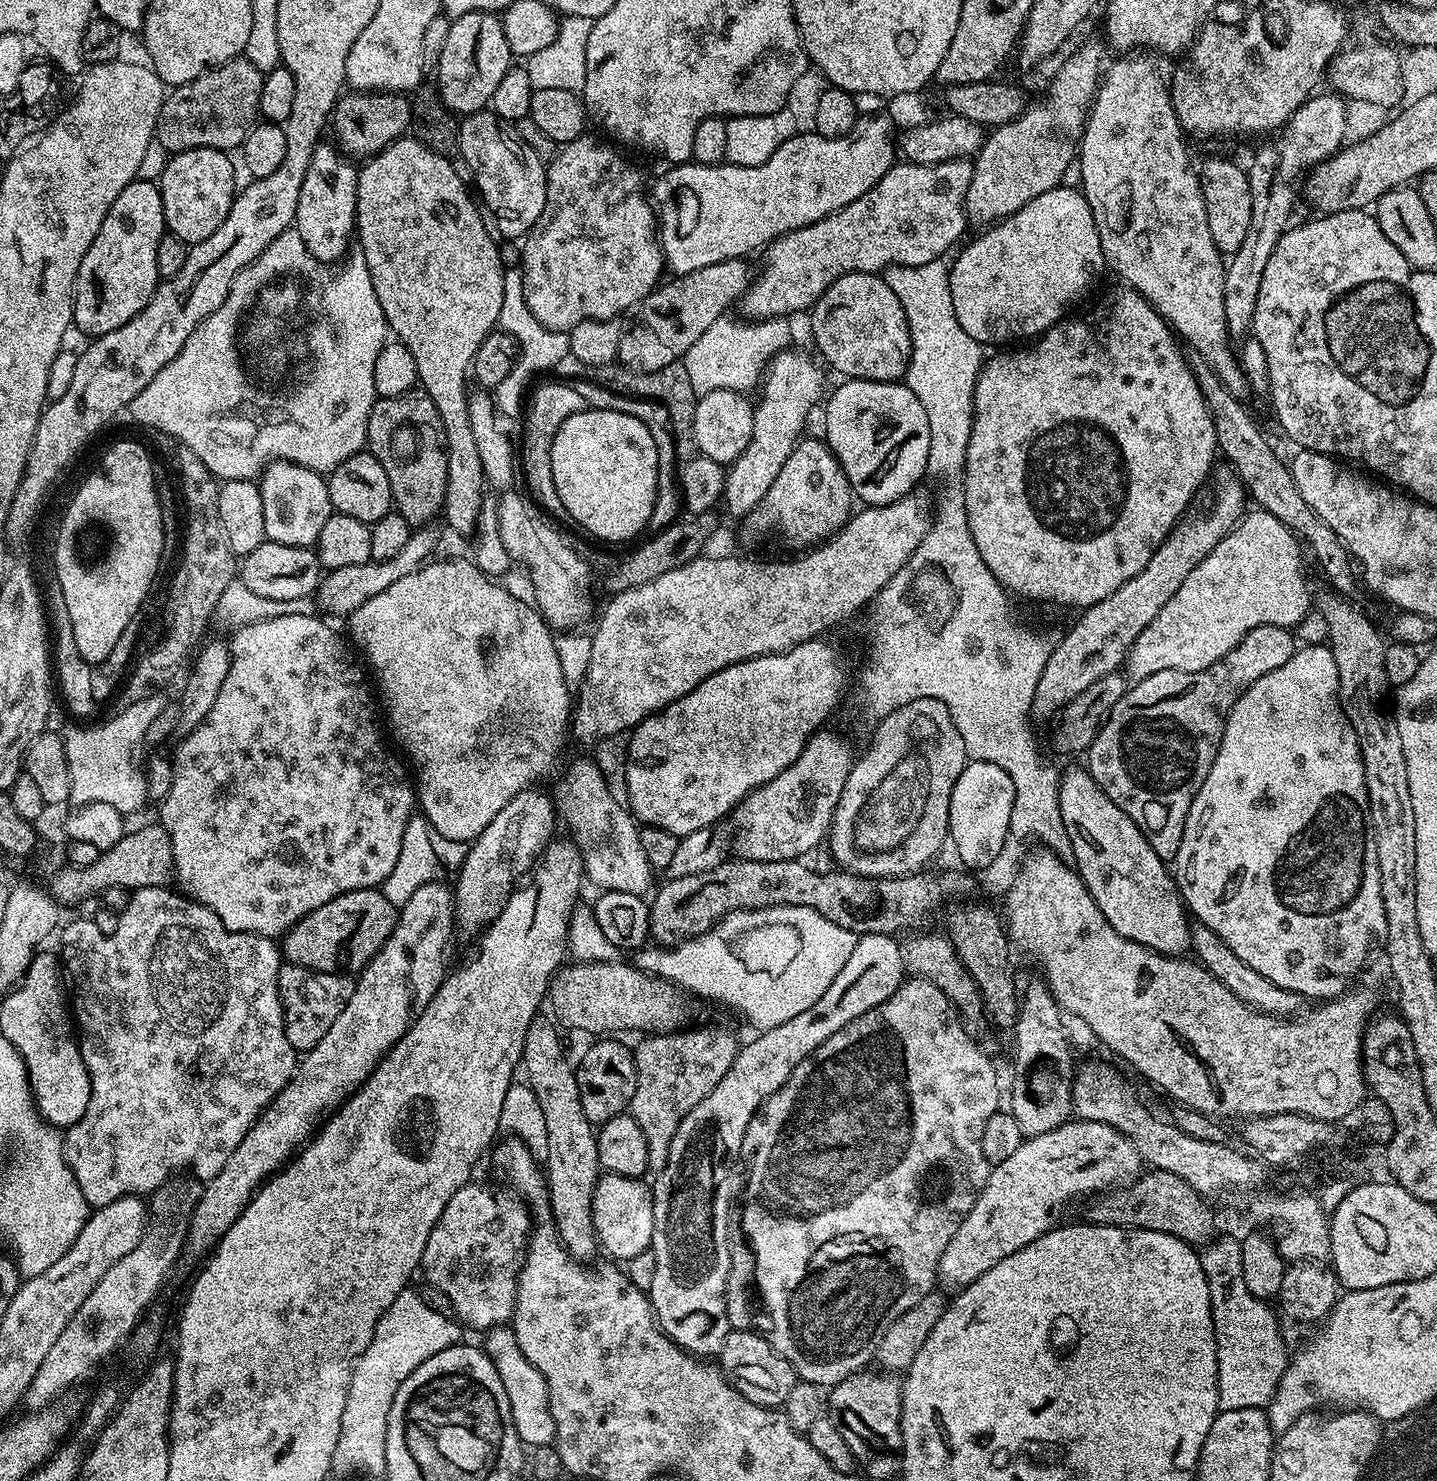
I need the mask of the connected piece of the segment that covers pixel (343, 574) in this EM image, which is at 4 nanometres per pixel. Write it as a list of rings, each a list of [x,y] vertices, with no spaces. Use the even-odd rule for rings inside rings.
[[[432,526],[417,527],[413,531],[412,537],[406,542],[406,546],[402,546],[402,550],[398,550],[398,554],[394,554],[394,558],[389,560],[371,559],[366,564],[331,569],[321,579],[318,589],[321,606],[332,616],[347,618],[352,615],[354,610],[358,610],[358,606],[362,606],[362,602],[370,602],[370,598],[374,598],[374,594],[382,594],[382,590],[390,590],[390,586],[394,586],[394,582],[406,578],[406,574],[414,574],[418,570],[422,570],[424,565],[437,555],[437,553],[435,554],[436,543],[439,542],[440,536],[434,529],[435,527]]]

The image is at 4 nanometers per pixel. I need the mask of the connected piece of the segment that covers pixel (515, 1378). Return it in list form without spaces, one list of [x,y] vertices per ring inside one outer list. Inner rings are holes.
[[[511,1327],[487,1329],[485,1336],[488,1337],[482,1341],[482,1347],[488,1353],[494,1364],[494,1370],[498,1372],[498,1378],[502,1380],[502,1386],[506,1389],[506,1398],[510,1402],[510,1416],[521,1445],[529,1449],[551,1445],[556,1439],[556,1427],[548,1409],[546,1380],[542,1378],[542,1374],[538,1374],[538,1370],[534,1370],[534,1366],[530,1366],[526,1354],[518,1350],[518,1342]]]

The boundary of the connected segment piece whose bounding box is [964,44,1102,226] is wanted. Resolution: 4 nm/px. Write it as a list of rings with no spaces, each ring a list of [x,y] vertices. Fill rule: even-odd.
[[[1084,44],[1081,48],[1076,48],[1068,56],[1068,61],[1061,66],[1056,72],[1056,77],[1048,84],[1048,93],[1041,98],[1040,101],[1029,103],[1024,109],[1022,115],[1014,118],[1008,124],[1002,124],[999,128],[993,128],[987,133],[984,145],[980,147],[980,151],[976,153],[972,160],[972,177],[970,178],[970,186],[966,190],[966,198],[964,199],[964,215],[967,223],[980,224],[979,226],[991,226],[997,224],[1000,220],[1005,220],[1010,214],[1014,214],[1018,210],[1022,210],[1022,206],[1026,206],[1026,202],[1034,202],[1034,198],[1038,198],[1038,194],[1046,194],[1050,190],[1061,187],[1061,180],[1066,168],[1077,159],[1078,145],[1080,137],[1084,134],[1084,125],[1088,118],[1090,105],[1098,91],[1098,85],[1102,80],[1102,64],[1100,68],[1100,48],[1096,44]]]

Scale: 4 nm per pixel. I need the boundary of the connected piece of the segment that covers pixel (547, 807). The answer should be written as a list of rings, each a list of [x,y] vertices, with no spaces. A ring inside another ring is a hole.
[[[530,787],[525,792],[519,792],[514,794],[514,798],[510,798],[510,802],[506,802],[506,806],[502,806],[502,810],[498,810],[498,814],[494,814],[494,822],[490,822],[490,826],[486,826],[486,830],[482,830],[482,834],[477,836],[475,840],[471,841],[470,847],[472,848],[463,853],[462,863],[458,868],[458,874],[460,877],[457,878],[456,884],[454,883],[454,899],[456,902],[456,923],[462,929],[465,928],[468,932],[479,933],[481,929],[492,923],[494,918],[498,918],[498,914],[502,910],[502,906],[510,898],[512,889],[517,887],[533,871],[534,865],[539,861],[540,857],[543,856],[545,848],[548,847],[550,841],[553,839],[554,833],[552,831],[558,828],[558,817],[554,809],[554,800],[551,795],[548,796],[544,792],[536,792],[535,787]]]

